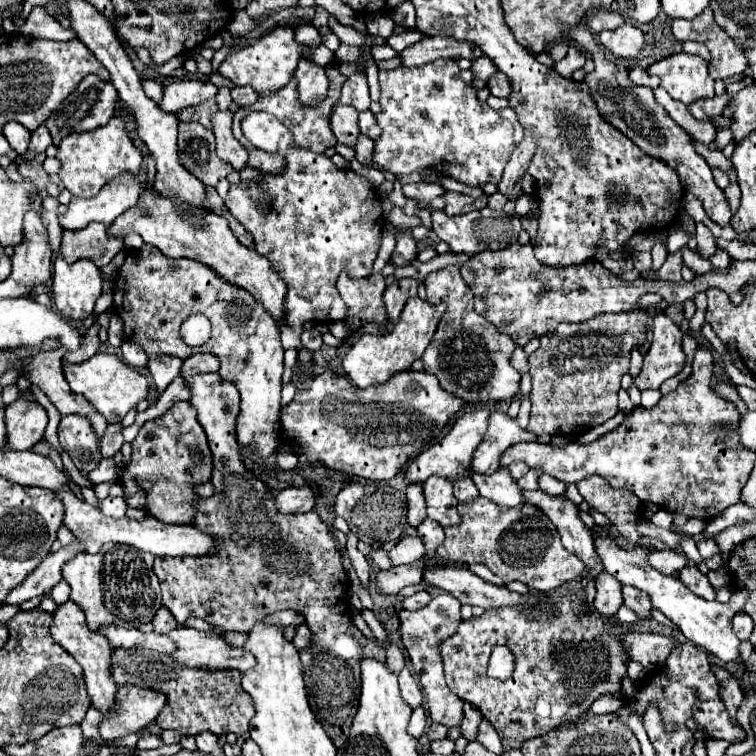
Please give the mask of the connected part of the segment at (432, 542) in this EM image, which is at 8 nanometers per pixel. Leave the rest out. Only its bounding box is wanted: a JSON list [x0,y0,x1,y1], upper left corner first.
[417,518,445,552]

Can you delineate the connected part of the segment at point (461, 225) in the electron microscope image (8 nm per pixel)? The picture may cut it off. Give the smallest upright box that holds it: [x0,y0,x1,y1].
[427,206,521,254]

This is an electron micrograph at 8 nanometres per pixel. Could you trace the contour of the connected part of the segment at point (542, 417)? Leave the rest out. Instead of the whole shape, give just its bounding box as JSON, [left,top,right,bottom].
[529,308,647,436]

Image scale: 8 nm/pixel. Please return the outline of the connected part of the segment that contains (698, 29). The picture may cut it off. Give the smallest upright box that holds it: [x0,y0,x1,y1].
[671,8,749,80]

